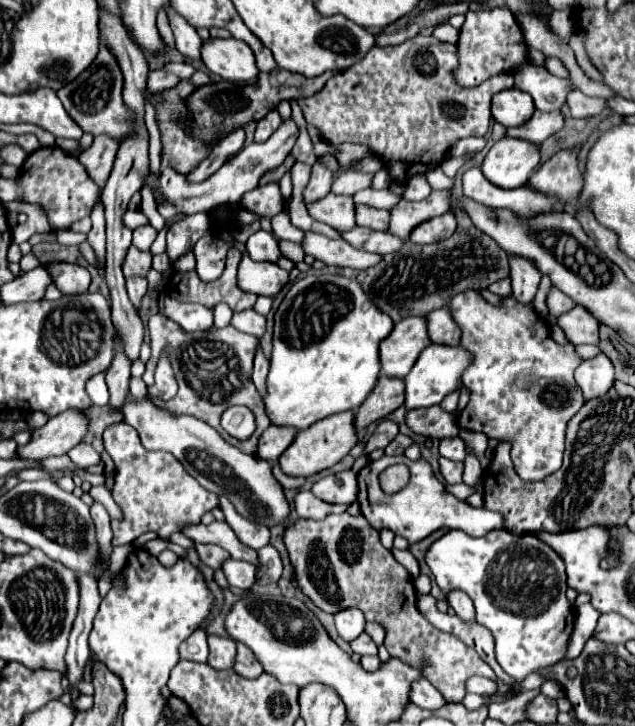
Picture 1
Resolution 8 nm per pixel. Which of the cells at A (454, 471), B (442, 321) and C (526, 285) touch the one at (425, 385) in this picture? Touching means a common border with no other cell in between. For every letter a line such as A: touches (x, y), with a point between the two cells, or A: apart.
A: apart
B: touches (445, 344)
C: apart

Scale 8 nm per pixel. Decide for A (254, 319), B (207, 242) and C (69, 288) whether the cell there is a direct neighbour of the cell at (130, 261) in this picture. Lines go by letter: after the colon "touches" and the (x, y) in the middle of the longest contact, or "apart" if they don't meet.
A: apart
B: apart
C: apart

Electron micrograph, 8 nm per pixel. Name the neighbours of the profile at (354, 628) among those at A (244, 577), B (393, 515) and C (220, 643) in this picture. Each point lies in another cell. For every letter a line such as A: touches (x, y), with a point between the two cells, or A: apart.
A: apart
B: apart
C: apart

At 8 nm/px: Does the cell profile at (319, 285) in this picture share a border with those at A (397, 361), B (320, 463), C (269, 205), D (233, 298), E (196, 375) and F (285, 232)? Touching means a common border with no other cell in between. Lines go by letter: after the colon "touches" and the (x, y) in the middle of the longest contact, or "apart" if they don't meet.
A: touches (379, 349)
B: touches (326, 417)
C: apart
D: apart
E: touches (265, 412)
F: apart

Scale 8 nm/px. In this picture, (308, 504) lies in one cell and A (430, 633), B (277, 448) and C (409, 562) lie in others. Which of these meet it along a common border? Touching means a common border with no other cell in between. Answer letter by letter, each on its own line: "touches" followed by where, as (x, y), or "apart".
A: touches (324, 517)
B: apart
C: apart

